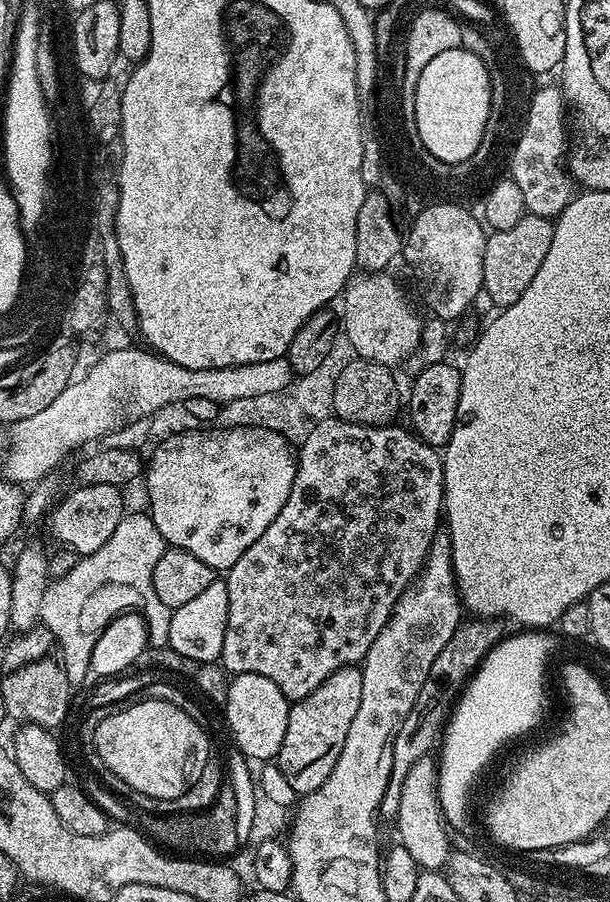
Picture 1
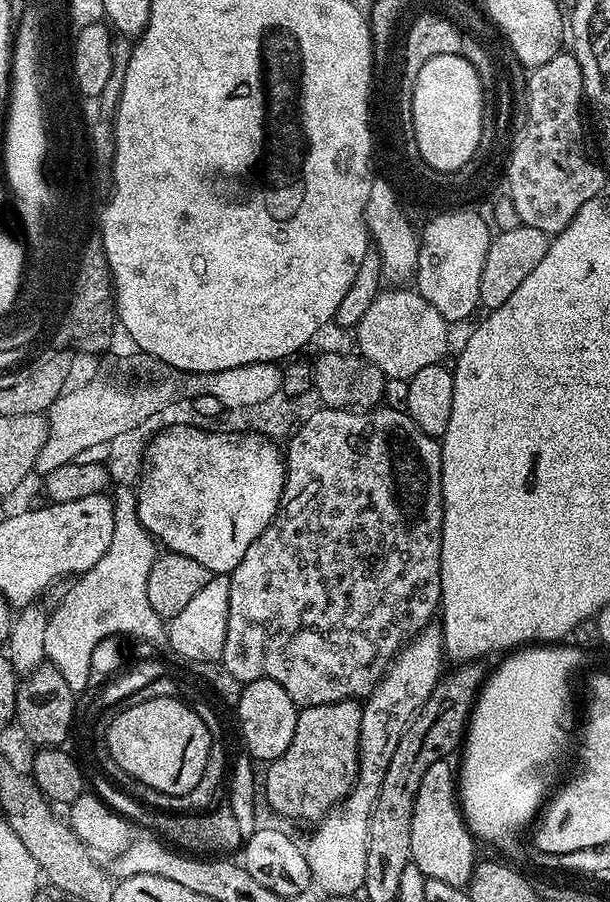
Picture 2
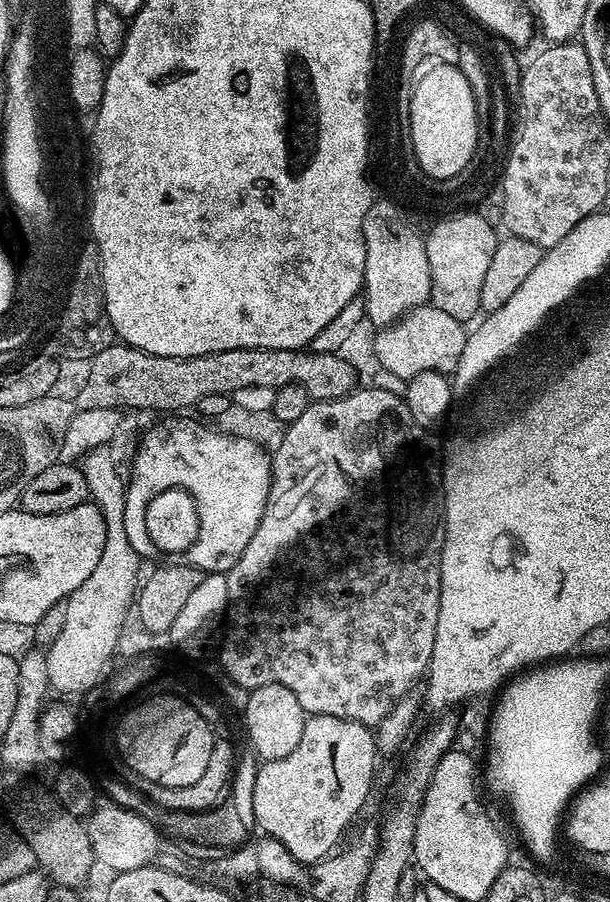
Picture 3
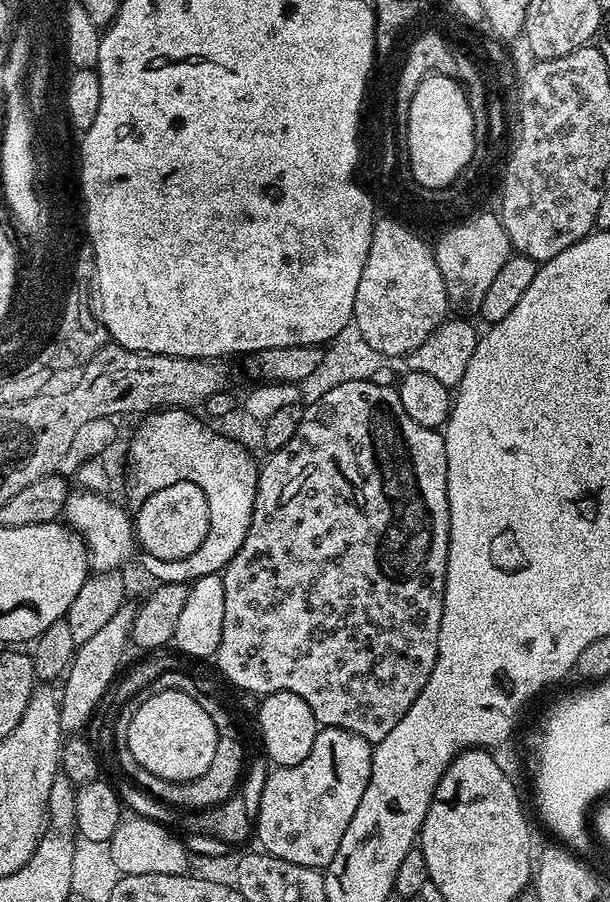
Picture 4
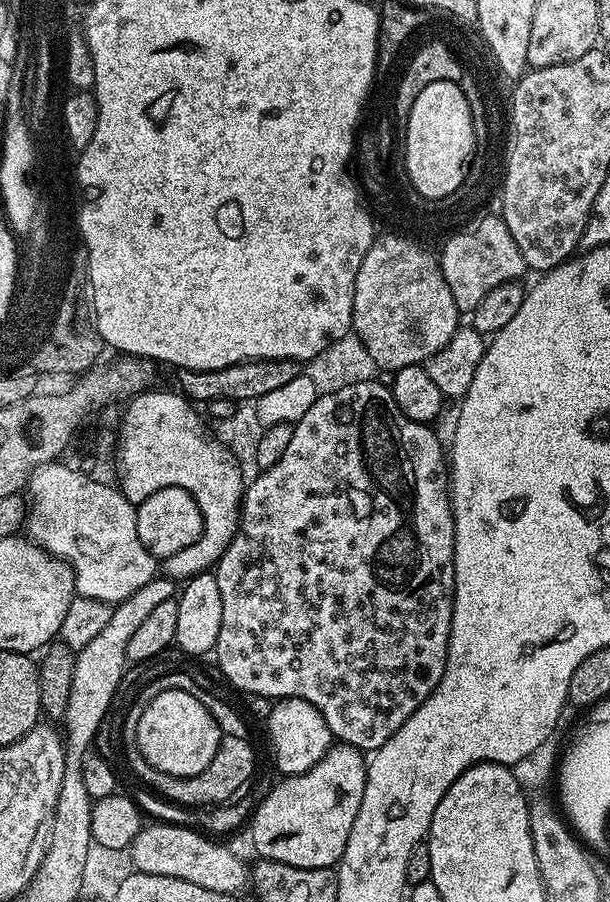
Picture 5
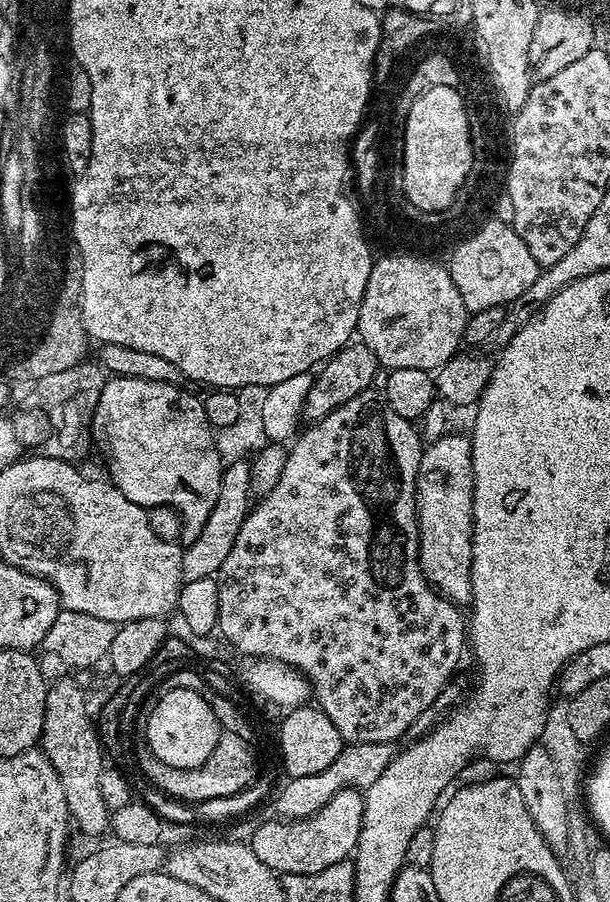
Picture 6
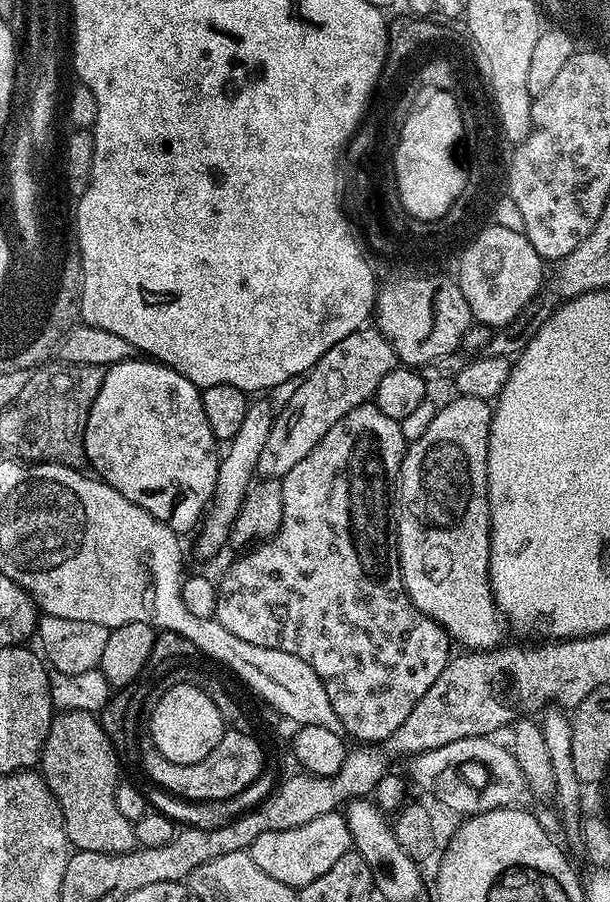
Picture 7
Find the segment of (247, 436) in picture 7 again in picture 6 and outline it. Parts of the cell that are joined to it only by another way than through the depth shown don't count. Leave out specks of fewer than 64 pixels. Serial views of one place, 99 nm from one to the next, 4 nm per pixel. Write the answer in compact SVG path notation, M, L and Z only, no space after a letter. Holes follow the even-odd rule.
M244 460L231 461L224 469L222 482L219 484L218 499L210 516L206 520L202 533L181 553L180 578L182 582L215 576L230 554L234 541L241 529L242 522L248 516L252 505L251 488L249 486L249 463Z

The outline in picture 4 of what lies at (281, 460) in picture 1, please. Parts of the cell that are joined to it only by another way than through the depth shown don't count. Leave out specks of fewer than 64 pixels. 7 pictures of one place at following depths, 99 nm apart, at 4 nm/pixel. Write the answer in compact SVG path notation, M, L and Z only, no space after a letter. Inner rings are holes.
M162 408L147 413L144 420L131 433L128 450L128 465L126 473L126 487L128 486L127 507L137 510L142 506L146 498L156 490L165 489L176 482L192 482L200 486L206 494L209 506L209 530L202 544L198 546L194 554L186 558L178 558L177 561L163 561L160 558L143 557L144 568L153 576L153 581L161 584L188 584L193 580L202 578L206 574L223 573L224 567L238 554L246 534L250 530L250 518L254 510L254 498L256 497L256 483L260 477L258 460L251 451L243 448L238 442L216 432L211 423L205 422L195 411L187 408Z

